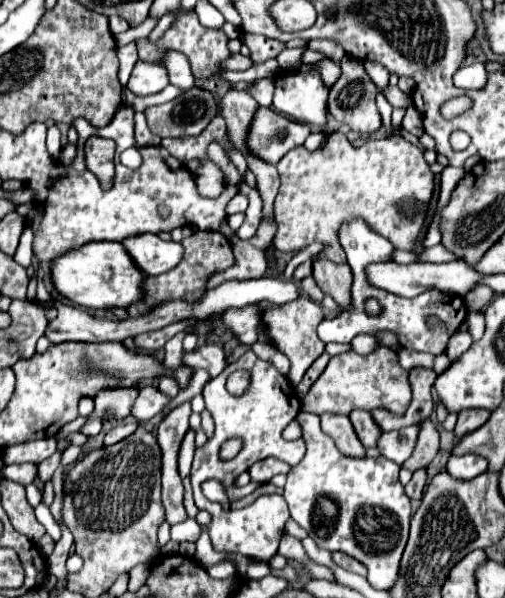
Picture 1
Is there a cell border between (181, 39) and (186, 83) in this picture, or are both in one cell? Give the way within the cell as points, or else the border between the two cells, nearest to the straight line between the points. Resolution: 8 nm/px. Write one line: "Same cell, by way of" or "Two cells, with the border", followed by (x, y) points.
Two cells, with the border (161, 63), (162, 50), (179, 51), (189, 60), (191, 71), (196, 78)

